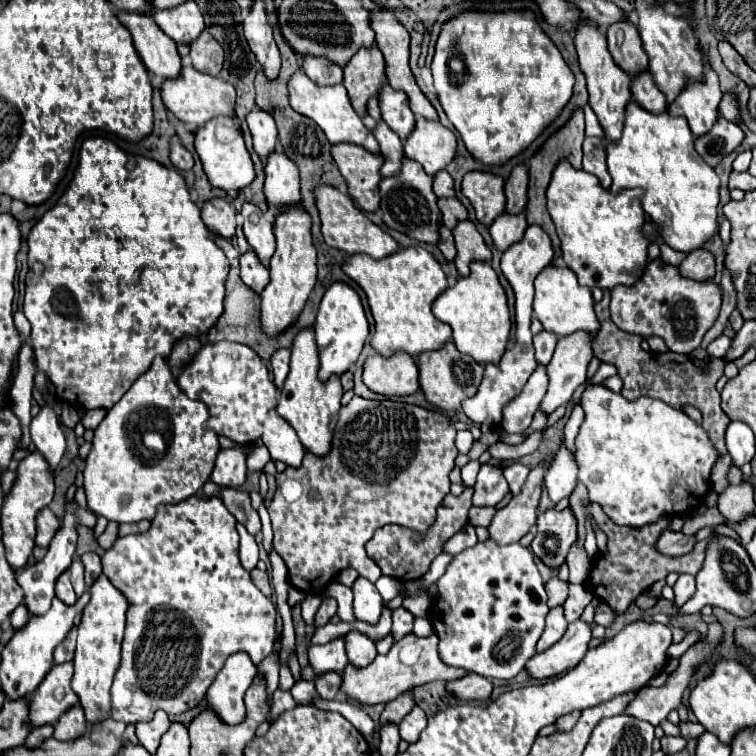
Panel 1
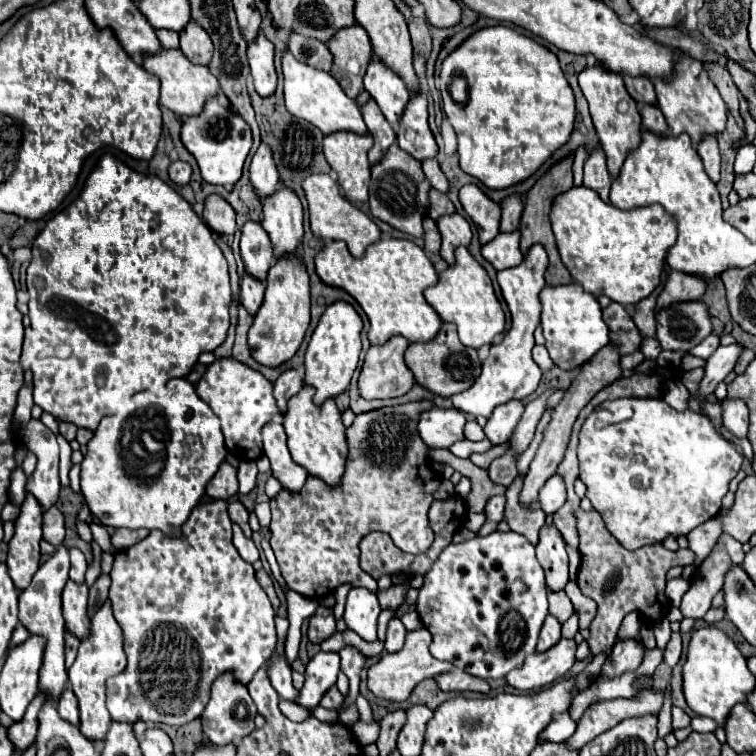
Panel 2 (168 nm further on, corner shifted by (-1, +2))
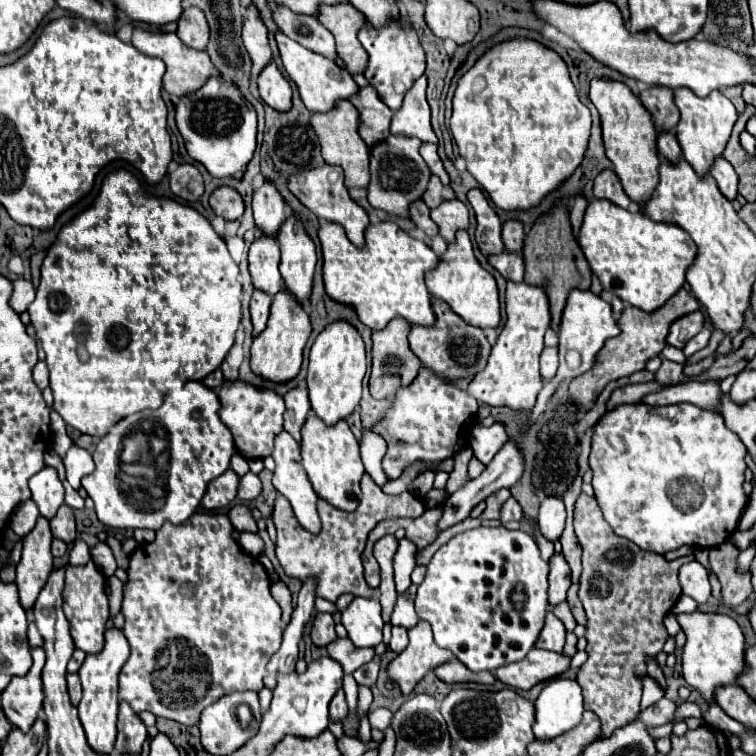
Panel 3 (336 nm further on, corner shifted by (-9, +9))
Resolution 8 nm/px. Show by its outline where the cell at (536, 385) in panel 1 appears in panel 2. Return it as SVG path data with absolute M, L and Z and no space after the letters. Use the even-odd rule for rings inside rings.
M509 401L505 405L499 405L493 415L489 417L487 425L483 427L487 439L491 441L491 445L501 445L505 441L509 441L517 421L521 419L525 407L521 401Z

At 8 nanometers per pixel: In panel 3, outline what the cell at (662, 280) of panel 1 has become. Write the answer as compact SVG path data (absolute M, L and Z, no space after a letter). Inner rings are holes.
M695 310L691 314L685 314L681 318L677 318L671 328L669 328L669 336L667 342L675 348L683 348L687 340L691 340L705 324L705 316L701 310Z

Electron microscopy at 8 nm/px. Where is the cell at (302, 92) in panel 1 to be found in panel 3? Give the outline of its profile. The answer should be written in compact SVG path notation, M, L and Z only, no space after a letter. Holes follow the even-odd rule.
M277 32L275 38L277 38L277 46L279 46L279 52L281 52L285 72L297 84L297 90L299 90L301 100L307 106L307 110L319 112L319 114L331 112L337 106L339 100L349 100L351 96L355 96L359 92L359 86L355 84L353 76L347 70L339 68L333 60L323 58L321 54L315 54L315 52L303 48L303 46L299 46L295 40L287 38L285 34Z

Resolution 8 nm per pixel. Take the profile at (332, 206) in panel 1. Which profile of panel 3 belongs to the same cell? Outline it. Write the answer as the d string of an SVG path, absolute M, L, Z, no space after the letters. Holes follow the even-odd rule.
M321 166L321 168L313 168L307 172L299 172L293 174L289 178L289 190L321 220L327 222L335 222L341 224L347 232L347 238L355 244L355 246L365 246L365 228L371 224L369 216L365 212L363 206L359 206L347 192L345 184L343 184L343 170L339 166Z

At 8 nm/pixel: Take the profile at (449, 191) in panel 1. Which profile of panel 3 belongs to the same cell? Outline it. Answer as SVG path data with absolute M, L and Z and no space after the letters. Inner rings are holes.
M423 144L423 146L421 146L421 156L423 156L423 160L427 162L429 170L431 170L435 176L439 176L443 184L449 184L449 174L445 172L443 162L441 162L441 158L439 158L439 154L437 154L437 144Z

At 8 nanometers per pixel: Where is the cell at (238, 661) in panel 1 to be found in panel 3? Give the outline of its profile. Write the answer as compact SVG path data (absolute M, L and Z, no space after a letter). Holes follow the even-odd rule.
M247 690L247 692L231 692L231 694L225 694L223 698L219 698L215 704L211 704L201 714L201 724L199 724L201 744L211 754L231 754L237 748L241 748L249 738L253 738L257 734L259 724L261 724L261 708L259 708L259 694L257 692ZM241 704L247 704L249 710L251 710L251 714L253 714L251 726L247 726L247 728L243 728L241 722L239 722L239 718L237 718L237 708Z

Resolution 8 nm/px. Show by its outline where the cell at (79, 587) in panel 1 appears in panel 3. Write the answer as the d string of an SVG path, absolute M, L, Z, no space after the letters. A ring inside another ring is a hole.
M75 540L71 552L69 552L69 564L73 566L83 566L91 560L91 552L89 552L89 546L83 542L83 540Z

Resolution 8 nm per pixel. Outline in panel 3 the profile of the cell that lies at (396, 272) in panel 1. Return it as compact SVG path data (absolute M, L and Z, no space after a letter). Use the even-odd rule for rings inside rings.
M323 222L319 240L323 248L323 280L327 294L333 300L353 304L365 326L383 330L393 318L405 318L409 324L417 326L435 324L431 294L425 288L423 276L435 270L439 258L425 242L405 234L393 222L371 224L365 230L363 248L353 246L339 224Z

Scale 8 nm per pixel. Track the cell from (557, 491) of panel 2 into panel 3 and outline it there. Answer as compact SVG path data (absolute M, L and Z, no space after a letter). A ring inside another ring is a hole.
M547 496L541 502L541 510L539 510L539 516L537 516L537 522L539 522L543 536L555 542L563 532L565 516L567 516L567 512L565 512L563 498L561 496Z

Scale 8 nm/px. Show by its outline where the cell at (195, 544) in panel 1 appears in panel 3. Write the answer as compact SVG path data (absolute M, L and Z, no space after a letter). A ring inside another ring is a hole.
M197 512L193 518L181 526L165 524L157 530L157 536L153 542L137 546L135 552L129 556L129 568L127 568L127 582L123 586L123 604L121 604L121 614L125 616L125 628L123 634L131 644L131 656L125 662L121 674L119 674L119 698L125 700L137 714L143 710L153 712L155 716L175 720L185 726L195 726L199 724L201 712L219 700L227 692L243 692L243 690L261 690L263 688L263 676L265 676L265 666L269 658L277 652L277 646L281 646L281 634L283 634L283 624L281 624L281 608L275 602L275 598L269 592L271 578L267 570L249 556L247 552L241 552L237 540L233 538L233 524L229 522L227 514L209 514L209 512Z

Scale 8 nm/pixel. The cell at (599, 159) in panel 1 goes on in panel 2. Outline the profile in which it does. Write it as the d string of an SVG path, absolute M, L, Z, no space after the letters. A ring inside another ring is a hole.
M595 149L587 161L585 161L585 179L583 185L593 189L605 203L609 201L609 189L611 189L611 175L607 171L607 163L605 163L605 153L601 149Z

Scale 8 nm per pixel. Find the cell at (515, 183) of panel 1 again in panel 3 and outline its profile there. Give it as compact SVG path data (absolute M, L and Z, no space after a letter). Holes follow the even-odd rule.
M507 220L503 224L503 242L505 242L505 248L511 252L521 252L523 248L523 222L521 220Z

